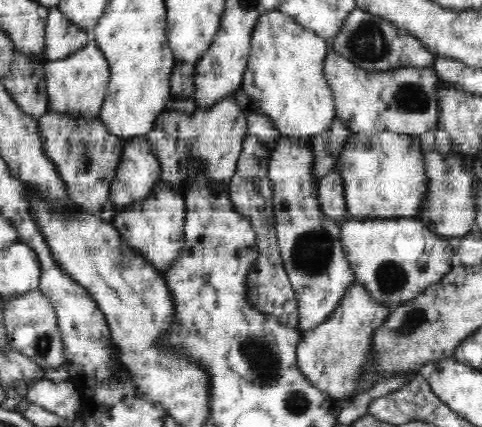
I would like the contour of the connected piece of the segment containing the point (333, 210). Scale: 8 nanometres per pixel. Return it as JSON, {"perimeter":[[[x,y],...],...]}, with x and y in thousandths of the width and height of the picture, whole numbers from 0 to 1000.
{"perimeter":[[[691,400],[660,419],[658,475],[664,478],[670,504],[683,515],[707,520],[722,511],[705,407]]]}

